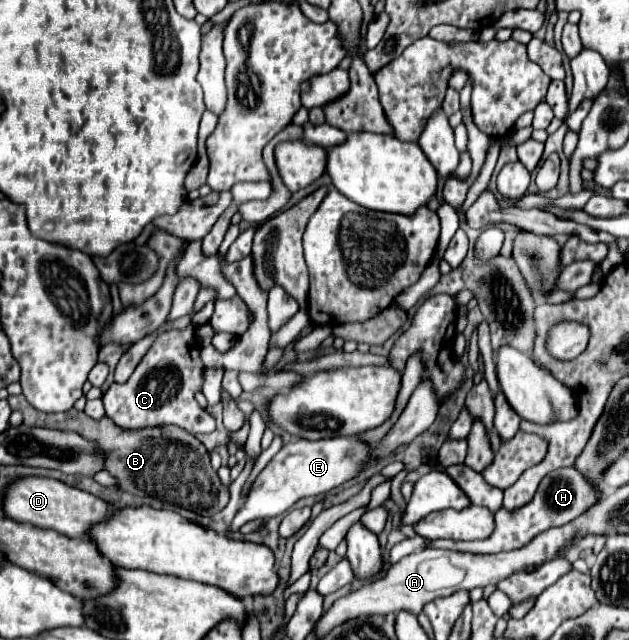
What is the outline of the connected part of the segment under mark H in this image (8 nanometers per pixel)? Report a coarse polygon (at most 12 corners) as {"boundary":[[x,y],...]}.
{"boundary":[[576,466],[546,474],[530,502],[500,508],[490,538],[428,548],[496,554],[564,526],[602,496]]}

